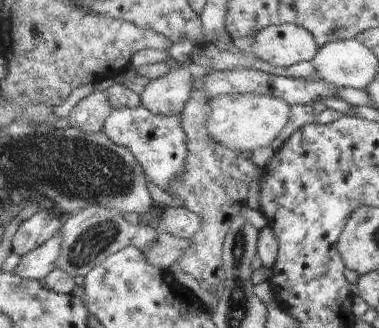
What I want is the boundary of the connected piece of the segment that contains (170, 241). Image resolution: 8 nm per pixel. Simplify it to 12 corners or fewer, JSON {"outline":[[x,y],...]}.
{"outline":[[159,232],[143,251],[147,263],[163,271],[191,247],[181,239]]}

